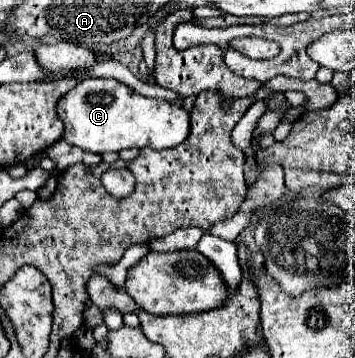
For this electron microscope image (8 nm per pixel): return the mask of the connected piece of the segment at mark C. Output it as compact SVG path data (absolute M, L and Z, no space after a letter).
M83 79L57 103L57 115L65 125L63 141L91 153L109 153L129 147L167 149L183 143L189 135L189 113L163 99L143 97L113 79Z

